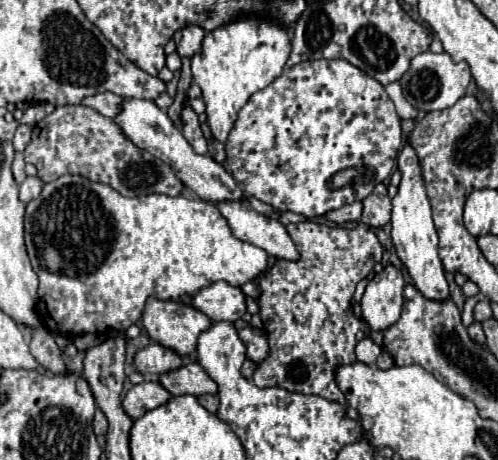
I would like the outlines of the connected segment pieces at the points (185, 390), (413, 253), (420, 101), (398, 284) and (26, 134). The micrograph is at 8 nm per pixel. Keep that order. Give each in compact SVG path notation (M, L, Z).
M195 360L185 362L177 370L161 374L159 382L171 396L179 396L179 394L201 396L201 394L215 394L217 392L217 384L207 376L207 372Z
M405 142L397 164L399 164L399 170L403 172L403 178L401 178L401 184L399 184L399 192L393 198L393 212L391 212L393 246L397 250L399 260L407 268L415 288L427 300L445 302L445 300L449 300L449 284L445 280L445 270L443 270L443 264L441 264L441 258L439 258L439 250L437 250L437 230L433 226L431 204L427 200L427 194L425 194L425 188L423 188L423 182L421 182L419 160L417 160L413 148L409 146L409 142Z
M421 52L411 60L409 70L399 80L403 88L405 100L415 106L419 112L433 112L433 110L445 110L453 106L457 100L461 100L467 92L467 86L471 82L471 72L467 68L467 62L455 64L447 52L435 54L435 52Z
M385 266L383 272L369 280L361 298L361 318L373 332L383 332L401 316L403 306L403 274L395 266Z
M21 124L21 126L17 128L17 132L15 132L15 138L13 138L15 150L23 152L23 150L25 150L25 146L29 144L29 140L31 140L31 126L27 126L27 124Z

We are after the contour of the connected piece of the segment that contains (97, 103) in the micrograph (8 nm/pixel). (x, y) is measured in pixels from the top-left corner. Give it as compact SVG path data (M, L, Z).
M101 92L101 94L95 94L95 96L83 98L81 104L97 110L99 114L103 114L107 118L113 118L119 112L119 102L121 102L119 96L115 96L111 92Z

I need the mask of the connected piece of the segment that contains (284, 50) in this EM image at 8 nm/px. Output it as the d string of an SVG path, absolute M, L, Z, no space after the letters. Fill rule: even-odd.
M239 20L209 32L203 38L203 50L191 58L193 80L203 90L203 102L207 106L207 122L217 142L227 142L233 130L239 110L247 104L251 94L267 88L283 72L283 66L291 52L289 32L275 28L269 20Z

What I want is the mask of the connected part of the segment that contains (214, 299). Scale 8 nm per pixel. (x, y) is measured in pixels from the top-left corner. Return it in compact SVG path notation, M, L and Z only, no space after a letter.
M215 282L215 284L199 290L197 294L193 294L191 306L197 308L199 312L207 314L213 322L235 322L245 314L245 294L241 292L241 288L229 286L227 282Z

